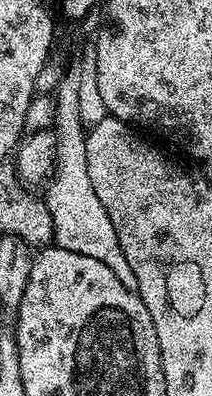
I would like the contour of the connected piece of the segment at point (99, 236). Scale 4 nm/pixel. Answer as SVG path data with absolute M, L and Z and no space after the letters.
M74 76L63 77L59 82L56 91L56 97L54 98L54 125L52 127L55 138L58 143L56 144L56 160L54 161L53 175L45 187L46 194L44 193L44 201L48 212L52 216L52 224L54 225L54 240L53 245L60 248L68 248L68 252L80 252L80 256L92 256L92 260L100 260L100 264L105 264L106 267L112 268L112 272L116 272L116 276L121 282L129 283L132 279L132 268L128 268L128 260L124 260L124 248L120 248L120 240L116 236L116 228L112 224L112 220L108 220L108 212L104 212L104 204L100 204L99 198L96 197L96 192L92 189L92 180L88 180L88 156L86 155L86 132L87 127L82 121L80 116L80 88L78 87L78 79Z

